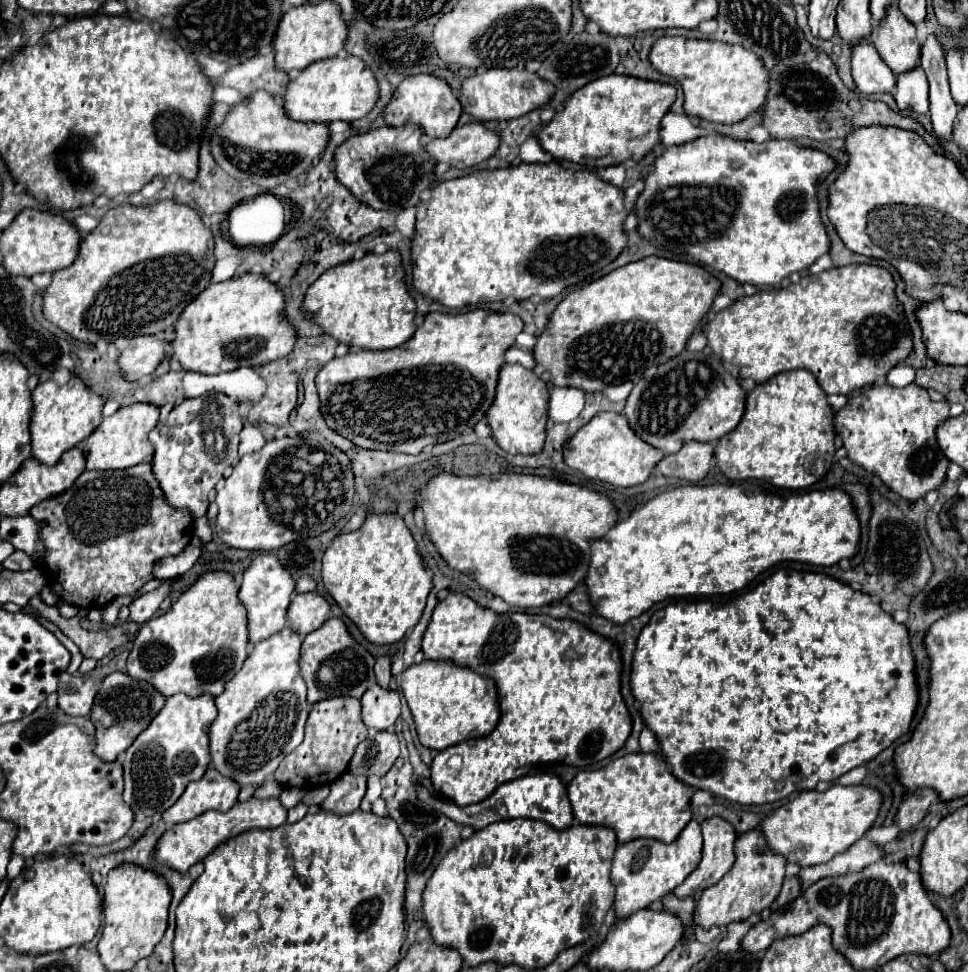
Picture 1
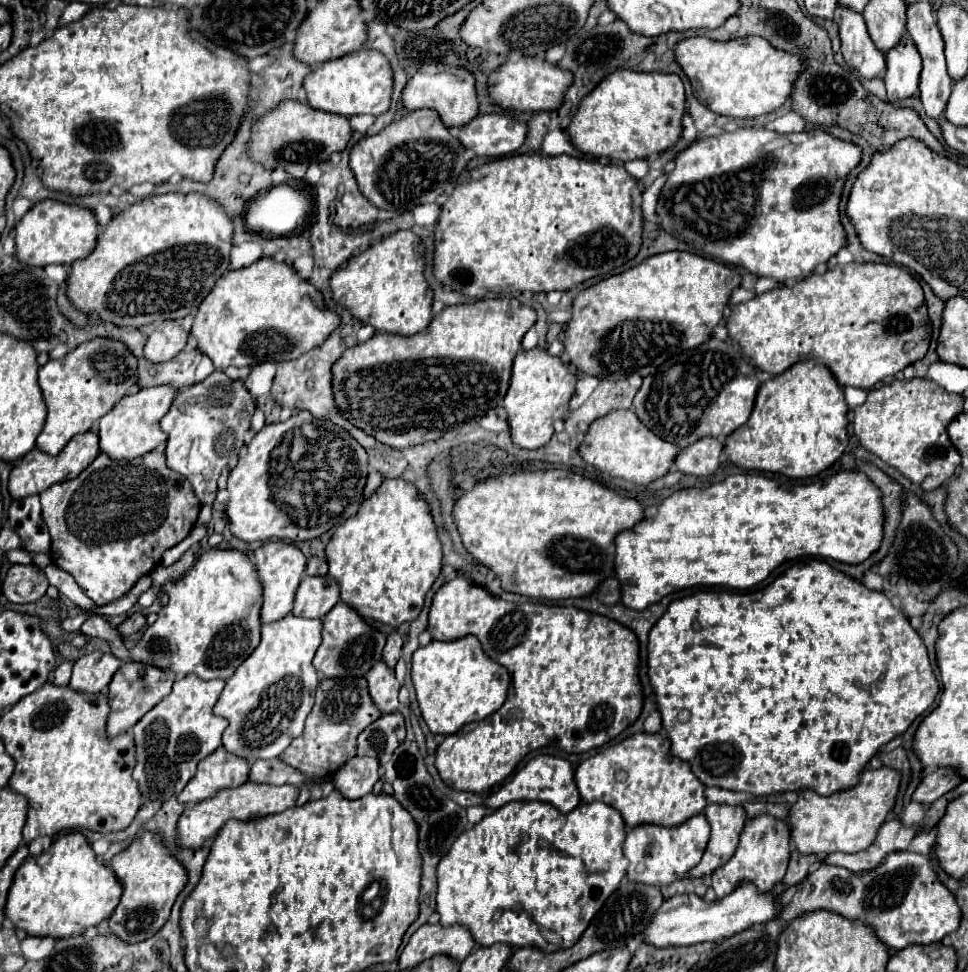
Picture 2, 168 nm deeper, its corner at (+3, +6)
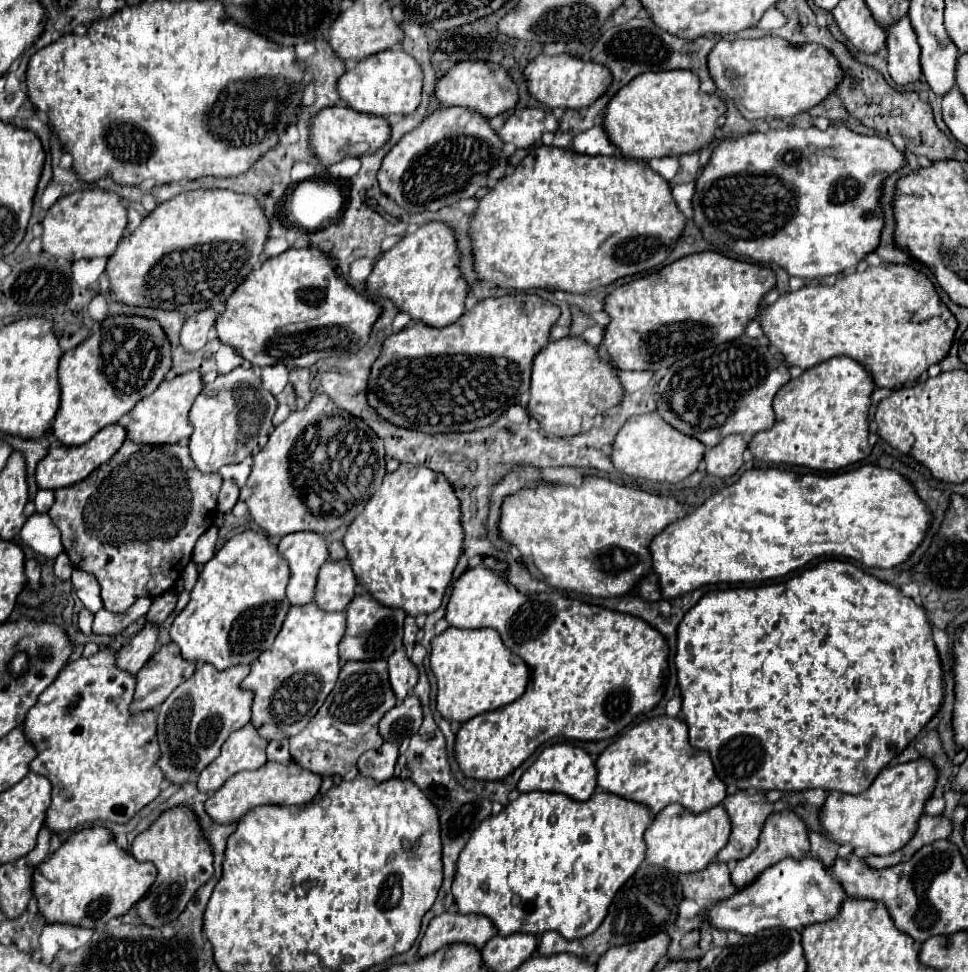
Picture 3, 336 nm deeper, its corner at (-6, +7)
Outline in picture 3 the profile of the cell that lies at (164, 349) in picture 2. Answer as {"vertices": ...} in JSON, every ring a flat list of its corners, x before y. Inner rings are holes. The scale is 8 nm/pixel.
{"vertices":[[213,308,187,316,181,330,181,346,189,352,201,350,209,342,209,332,213,330,217,318,219,318,219,312,215,312]]}

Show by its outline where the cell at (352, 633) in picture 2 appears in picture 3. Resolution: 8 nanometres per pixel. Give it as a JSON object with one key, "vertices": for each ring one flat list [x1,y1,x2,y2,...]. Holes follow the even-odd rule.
{"vertices":[[359,592,351,604,347,606,347,632,345,638,341,640,341,660,377,660,377,658,387,658,397,642,403,642,403,620,405,620,403,610,393,610,387,606,381,606,373,596,367,592]]}

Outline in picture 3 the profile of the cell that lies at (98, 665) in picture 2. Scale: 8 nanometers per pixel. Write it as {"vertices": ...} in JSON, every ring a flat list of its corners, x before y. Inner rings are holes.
{"vertices":[[147,620,143,630,135,634,131,642,119,650,117,666,121,666,121,670,137,674,147,664,147,660,155,654,157,640,159,640,159,626]]}

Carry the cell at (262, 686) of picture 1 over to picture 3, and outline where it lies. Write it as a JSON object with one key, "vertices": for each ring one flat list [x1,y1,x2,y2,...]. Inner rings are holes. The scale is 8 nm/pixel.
{"vertices":[[315,602,291,606,273,646,251,666,243,688,255,692,253,724,267,738,289,738,303,730,333,690,339,670,339,642,345,634,345,612,323,612]]}

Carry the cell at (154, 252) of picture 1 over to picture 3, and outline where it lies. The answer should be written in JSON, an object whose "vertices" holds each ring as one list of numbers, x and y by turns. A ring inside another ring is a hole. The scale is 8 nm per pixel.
{"vertices":[[191,190,159,204,141,226,125,236,107,262,111,292,119,302,129,306,151,306,163,310,199,312,227,300,235,288,259,264,269,238,269,220,257,198,231,190]]}

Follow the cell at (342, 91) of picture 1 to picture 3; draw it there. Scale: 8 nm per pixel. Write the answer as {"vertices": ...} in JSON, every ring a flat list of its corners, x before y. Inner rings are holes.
{"vertices":[[395,46,385,52,373,54,359,64,353,64,337,84,341,100,349,104,349,108,357,112,367,112,375,116,391,116,391,114,411,114,421,104,423,90,423,70,421,64,409,56,403,48]]}

